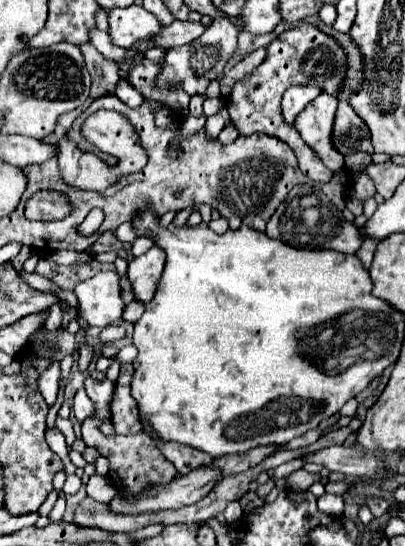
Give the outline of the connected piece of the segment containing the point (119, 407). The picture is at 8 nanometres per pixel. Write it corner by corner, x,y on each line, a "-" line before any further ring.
123,365
119,379
115,383
115,395
111,403
111,423
117,435
131,435
141,431
139,407
131,395
133,371
135,371
133,365

